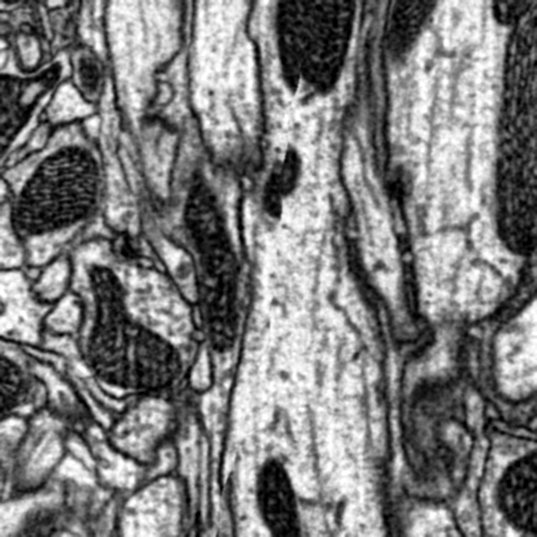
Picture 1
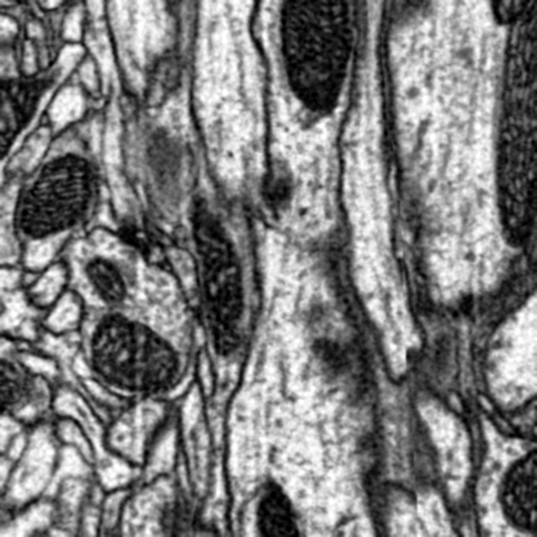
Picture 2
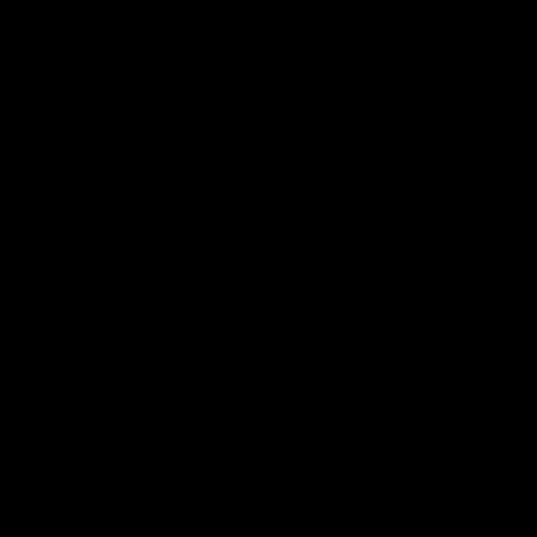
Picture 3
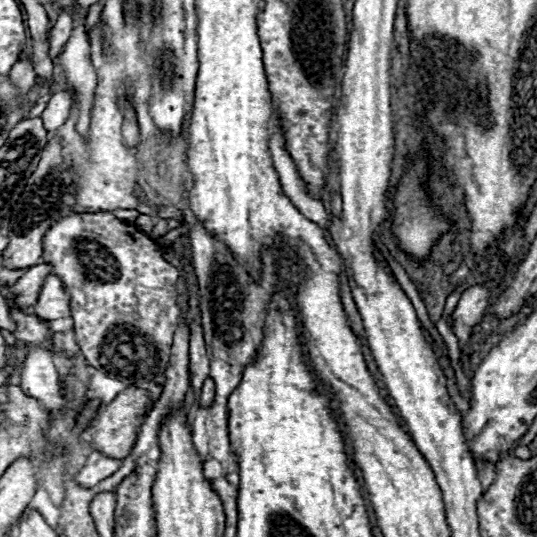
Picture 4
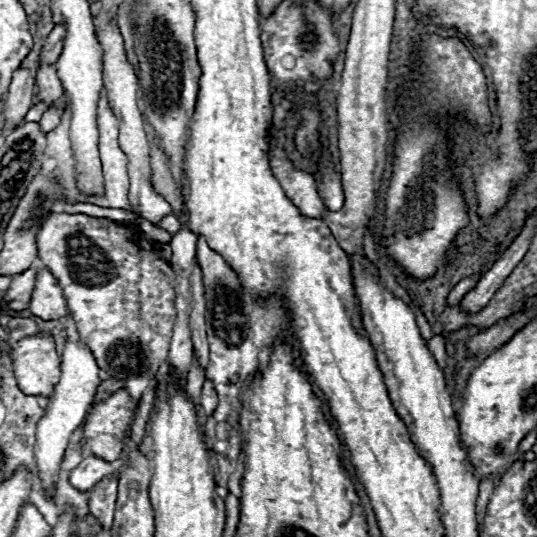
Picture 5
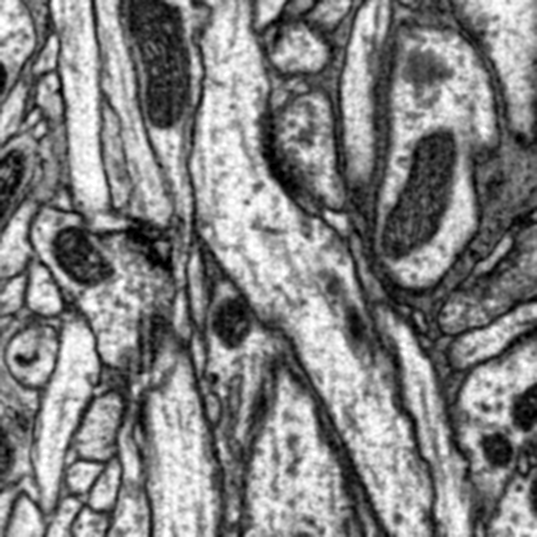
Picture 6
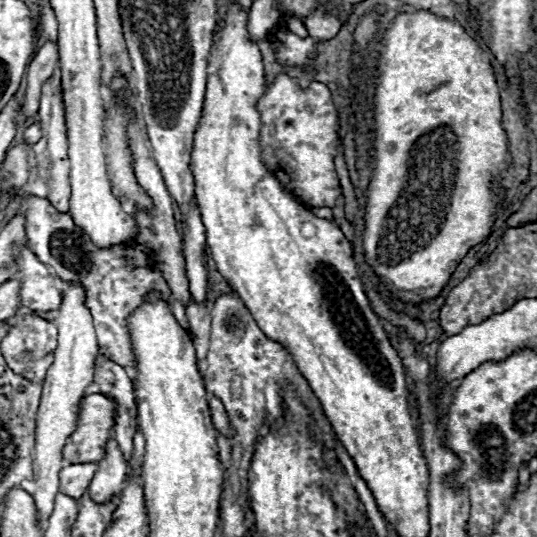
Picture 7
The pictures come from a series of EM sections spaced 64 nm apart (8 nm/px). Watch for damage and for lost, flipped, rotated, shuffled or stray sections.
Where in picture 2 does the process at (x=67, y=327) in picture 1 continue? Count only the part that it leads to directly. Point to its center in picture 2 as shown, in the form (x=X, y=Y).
(x=66, y=315)

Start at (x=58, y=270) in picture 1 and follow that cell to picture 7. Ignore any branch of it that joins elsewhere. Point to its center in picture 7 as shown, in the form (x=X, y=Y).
(x=3, y=305)

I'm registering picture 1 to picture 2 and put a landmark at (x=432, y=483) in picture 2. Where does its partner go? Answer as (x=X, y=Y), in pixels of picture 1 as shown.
(x=435, y=482)

